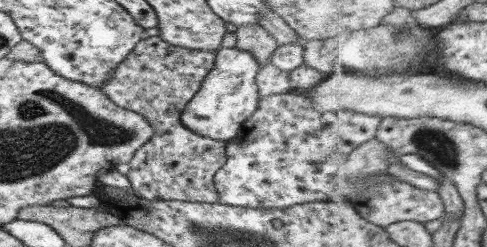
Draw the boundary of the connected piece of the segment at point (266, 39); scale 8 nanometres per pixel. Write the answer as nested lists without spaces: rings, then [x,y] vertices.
[[[239,25],[236,31],[236,46],[239,50],[253,53],[260,62],[260,66],[266,65],[270,56],[279,47],[275,38],[261,25]]]

